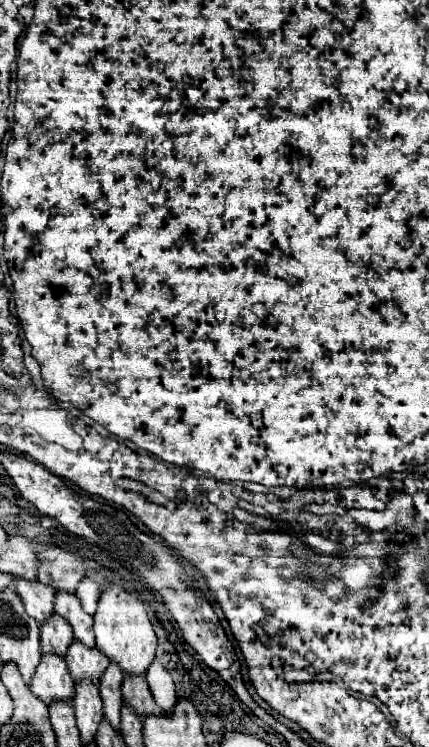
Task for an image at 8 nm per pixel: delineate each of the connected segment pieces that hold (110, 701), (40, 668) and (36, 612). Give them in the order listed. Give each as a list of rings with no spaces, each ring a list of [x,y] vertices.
[[[109,662],[109,668],[101,674],[99,690],[101,690],[101,698],[103,698],[105,718],[109,718],[113,728],[119,728],[119,708],[123,704],[121,682],[123,682],[121,668],[117,668],[115,662]]]
[[[43,654],[31,678],[31,690],[35,690],[35,694],[43,698],[45,704],[59,698],[69,700],[71,692],[75,690],[65,658],[59,654]]]
[[[15,578],[13,586],[17,588],[17,594],[21,596],[25,610],[29,616],[33,616],[37,622],[47,620],[47,616],[53,614],[53,594],[55,590],[47,584],[41,584],[37,578],[25,580],[25,578]]]

